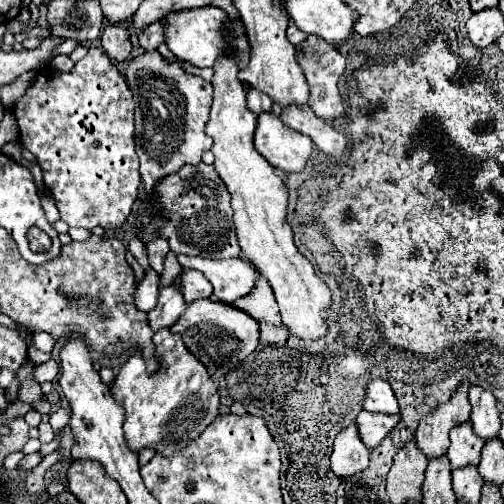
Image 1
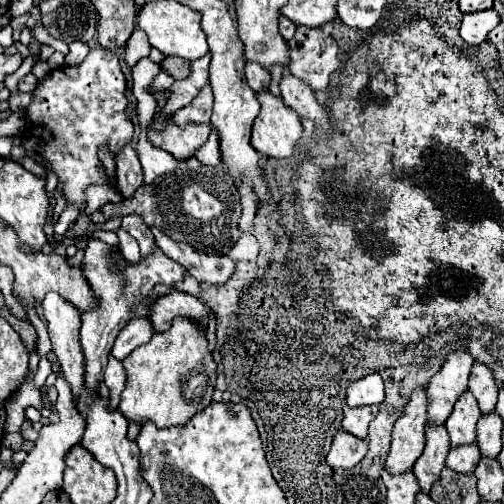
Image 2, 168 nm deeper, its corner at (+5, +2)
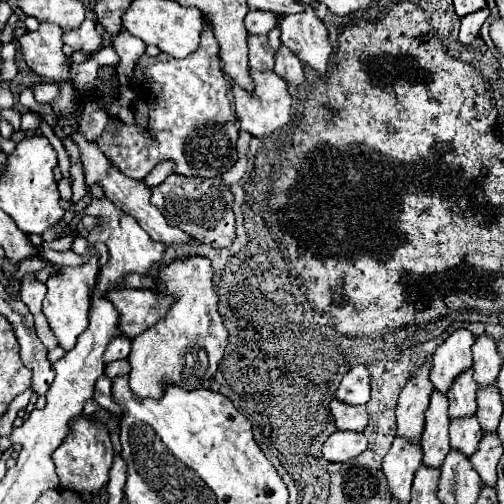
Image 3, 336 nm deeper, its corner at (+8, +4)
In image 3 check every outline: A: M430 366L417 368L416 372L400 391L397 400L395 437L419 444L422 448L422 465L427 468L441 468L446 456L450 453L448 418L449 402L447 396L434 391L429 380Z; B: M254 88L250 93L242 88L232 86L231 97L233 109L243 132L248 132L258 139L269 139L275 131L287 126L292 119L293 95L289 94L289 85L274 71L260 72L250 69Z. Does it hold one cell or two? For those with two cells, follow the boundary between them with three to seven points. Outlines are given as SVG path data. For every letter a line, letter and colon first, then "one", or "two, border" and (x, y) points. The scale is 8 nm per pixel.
A: two, border (433, 390), (424, 413), (420, 444)
B: one

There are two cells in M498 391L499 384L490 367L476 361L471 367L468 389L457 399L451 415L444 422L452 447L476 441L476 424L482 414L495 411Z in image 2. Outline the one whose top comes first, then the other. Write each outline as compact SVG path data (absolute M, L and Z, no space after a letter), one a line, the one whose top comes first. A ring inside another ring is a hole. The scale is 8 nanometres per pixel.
M476 361L473 364L469 374L468 389L475 396L482 414L495 411L499 384L496 383L494 375L486 363Z
M469 389L457 399L451 415L444 422L451 446L462 446L476 441L476 424L482 416L478 403Z

